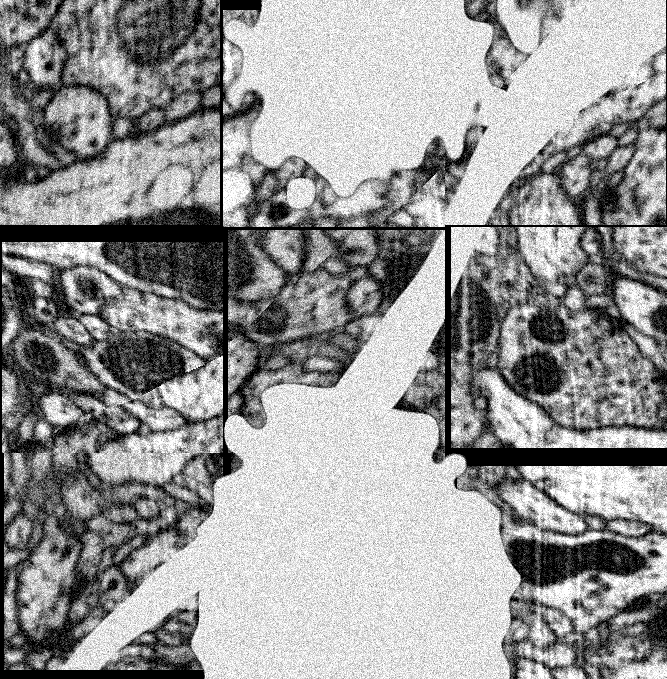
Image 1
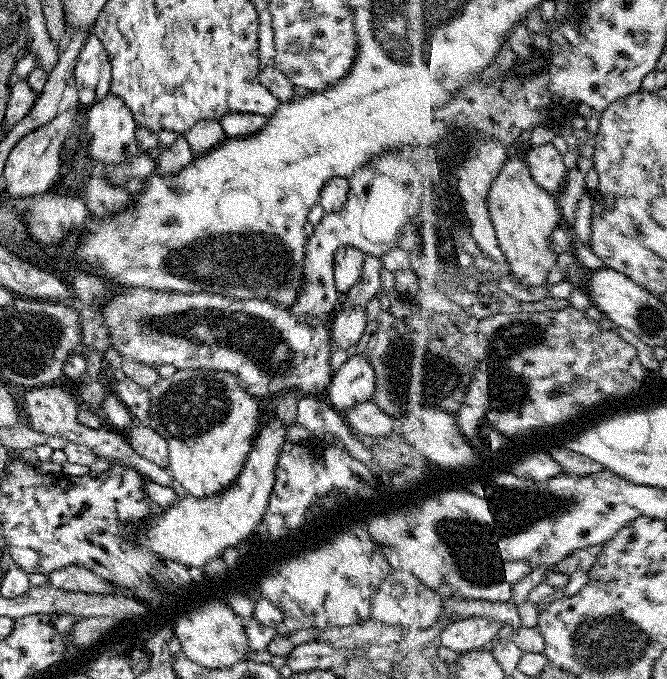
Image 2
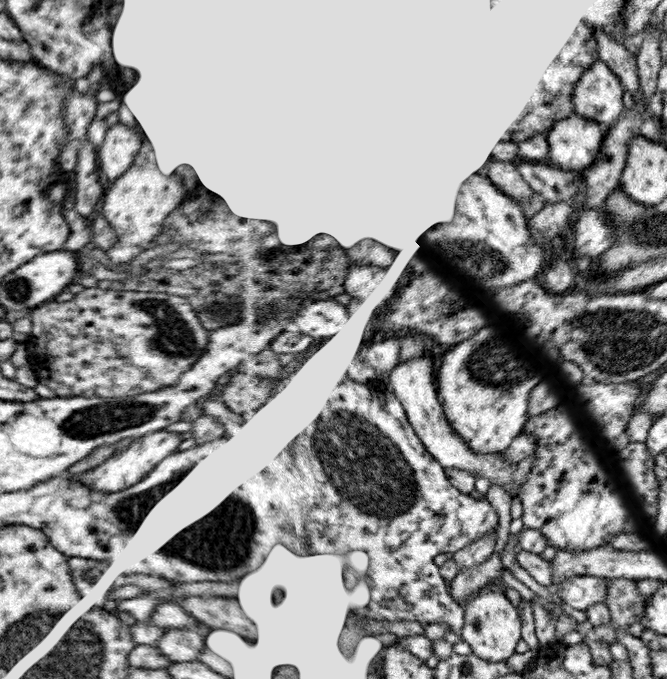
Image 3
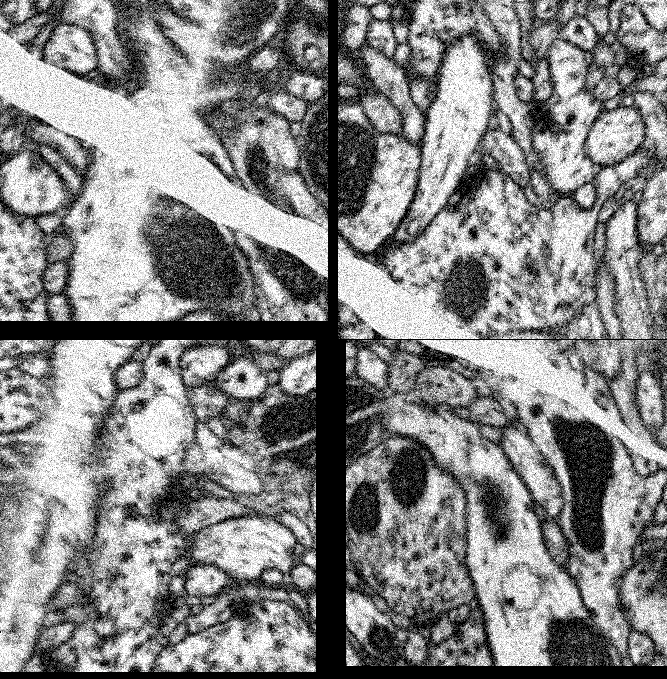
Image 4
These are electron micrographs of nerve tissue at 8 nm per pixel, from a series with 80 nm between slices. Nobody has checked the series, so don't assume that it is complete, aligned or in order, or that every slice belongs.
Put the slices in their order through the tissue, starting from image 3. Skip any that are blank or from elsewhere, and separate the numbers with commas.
3, 2, 4, 1

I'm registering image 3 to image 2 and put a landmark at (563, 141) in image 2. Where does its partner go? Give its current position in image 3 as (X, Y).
(107, 119)

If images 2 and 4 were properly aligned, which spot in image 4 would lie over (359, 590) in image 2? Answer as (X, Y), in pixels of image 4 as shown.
(571, 305)

